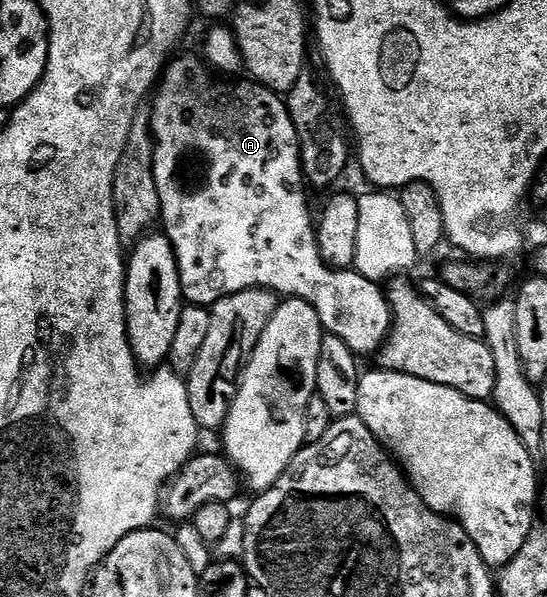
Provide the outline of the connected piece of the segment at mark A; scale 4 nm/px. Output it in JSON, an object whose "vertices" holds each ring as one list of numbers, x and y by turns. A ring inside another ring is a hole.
{"vertices":[[181,56,173,65,171,64,164,69,163,75,156,85,155,95,152,97,154,100,153,108,151,107,151,131,153,134,155,190,159,190,159,202,161,203,160,223,165,224,164,235,169,237,171,246,175,250,182,297,189,304,212,306,236,292,272,290,281,298,306,300,319,314,322,329,330,336,343,338,343,342,347,342,349,349,357,353,358,357,365,358,368,352,376,353,381,345,388,340,389,330,393,327,393,313,389,310,388,295,383,291,382,285,378,281,363,278,363,274,348,268,330,268,325,263,325,259,321,257,321,251,317,245,315,216,309,213,309,200,305,197,307,184,301,170,301,141,297,139,297,131,291,122,291,114,287,110,284,99,271,89,256,82,250,82,248,79,241,80,238,84,228,84,225,81,228,79,218,78,214,75,208,63,201,58,196,60,193,56]]}

